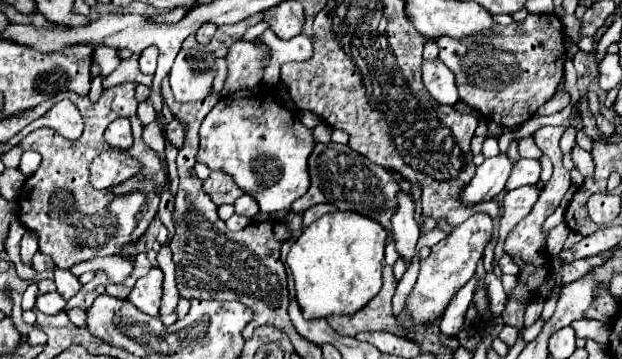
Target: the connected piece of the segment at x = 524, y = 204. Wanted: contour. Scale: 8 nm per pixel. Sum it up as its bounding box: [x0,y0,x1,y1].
[494,186,539,278]

